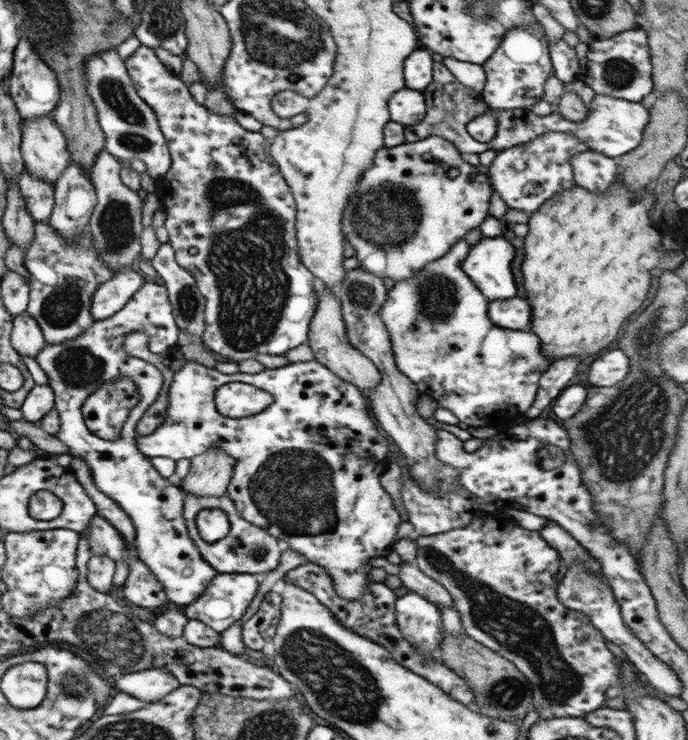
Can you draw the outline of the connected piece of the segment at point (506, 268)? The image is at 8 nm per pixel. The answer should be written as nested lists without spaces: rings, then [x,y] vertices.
[[[483,236],[478,244],[470,246],[462,268],[489,301],[514,298],[518,292],[510,265],[514,255],[514,246],[503,236]]]

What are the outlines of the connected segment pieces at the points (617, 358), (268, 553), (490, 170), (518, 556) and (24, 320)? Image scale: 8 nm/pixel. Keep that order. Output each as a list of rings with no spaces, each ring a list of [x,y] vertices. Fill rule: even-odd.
[[[612,345],[585,369],[588,382],[596,388],[618,386],[630,370],[630,359],[623,350]]]
[[[186,493],[183,497],[183,517],[189,537],[195,542],[196,548],[198,548],[202,558],[212,568],[215,568],[218,573],[253,574],[261,577],[271,570],[278,568],[282,554],[282,550],[279,547],[279,539],[272,536],[267,530],[261,529],[259,526],[242,518],[238,509],[235,507],[235,502],[227,494],[222,496],[198,497]],[[211,508],[223,510],[227,514],[230,523],[230,532],[222,540],[215,543],[206,542],[199,535],[196,526],[196,515],[198,511]]]
[[[550,132],[524,145],[498,151],[486,171],[492,180],[492,188],[509,208],[519,210],[528,216],[535,213],[556,193],[562,193],[575,185],[571,160],[576,154],[588,150],[592,151],[586,143],[580,142],[576,134]]]
[[[474,516],[469,522],[468,526],[462,526],[449,530],[448,532],[440,534],[432,534],[430,536],[416,535],[415,541],[417,542],[417,557],[414,563],[417,567],[427,574],[430,578],[440,582],[444,586],[445,590],[448,590],[448,594],[452,595],[453,608],[458,612],[461,618],[461,624],[469,638],[479,642],[481,645],[487,646],[489,650],[496,652],[502,658],[506,658],[512,665],[516,666],[516,669],[524,674],[524,677],[528,678],[532,685],[533,696],[533,708],[540,715],[540,719],[548,720],[552,717],[574,717],[585,718],[587,714],[590,714],[593,710],[598,710],[605,706],[606,692],[614,686],[621,686],[620,676],[620,662],[608,647],[606,647],[606,641],[602,632],[592,626],[590,620],[584,616],[584,614],[577,612],[576,610],[570,610],[566,606],[560,603],[558,599],[558,584],[559,581],[555,581],[554,577],[557,572],[560,572],[560,557],[559,552],[552,548],[544,538],[540,536],[539,531],[526,530],[516,526],[506,526],[506,528],[496,528],[496,520],[492,518],[482,518]]]
[[[22,311],[13,318],[11,345],[20,355],[35,358],[46,346],[42,329],[28,311]]]

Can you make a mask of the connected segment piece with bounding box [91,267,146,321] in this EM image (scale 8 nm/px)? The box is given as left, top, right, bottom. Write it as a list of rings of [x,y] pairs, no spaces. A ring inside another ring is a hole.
[[[122,267],[110,280],[103,282],[92,297],[91,313],[104,320],[124,308],[146,279],[131,267]]]

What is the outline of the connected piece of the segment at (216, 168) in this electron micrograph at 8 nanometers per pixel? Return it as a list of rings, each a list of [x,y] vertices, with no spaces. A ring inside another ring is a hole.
[[[140,45],[140,48],[137,48],[130,58],[126,58],[126,66],[140,98],[143,98],[143,101],[150,105],[156,114],[160,131],[168,144],[172,164],[168,169],[168,173],[162,178],[166,180],[166,184],[170,186],[171,190],[164,190],[164,198],[161,199],[162,206],[167,212],[165,227],[169,234],[168,244],[174,250],[176,263],[196,279],[197,287],[204,295],[205,329],[202,336],[204,345],[215,357],[238,363],[246,359],[254,359],[256,354],[283,355],[291,348],[308,343],[311,318],[317,305],[315,286],[318,285],[318,281],[302,265],[295,229],[295,214],[297,211],[295,198],[288,184],[282,178],[279,166],[276,165],[274,158],[269,154],[270,141],[263,138],[260,133],[250,132],[250,130],[242,128],[236,122],[234,115],[214,114],[209,112],[204,105],[194,101],[190,91],[188,91],[189,85],[186,85],[180,77],[172,74],[167,66],[164,66],[154,49],[148,48],[146,45]]]

